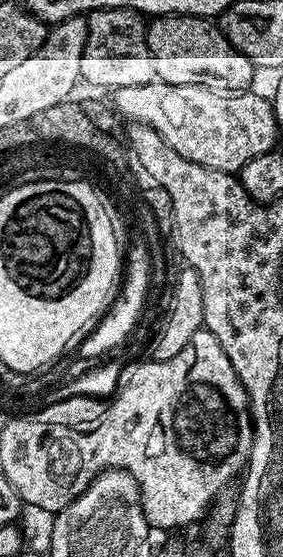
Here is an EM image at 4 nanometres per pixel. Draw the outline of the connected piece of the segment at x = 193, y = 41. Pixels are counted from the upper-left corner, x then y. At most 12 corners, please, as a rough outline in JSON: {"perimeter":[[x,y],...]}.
{"perimeter":[[157,16],[160,81],[253,86],[253,61],[212,21]]}

